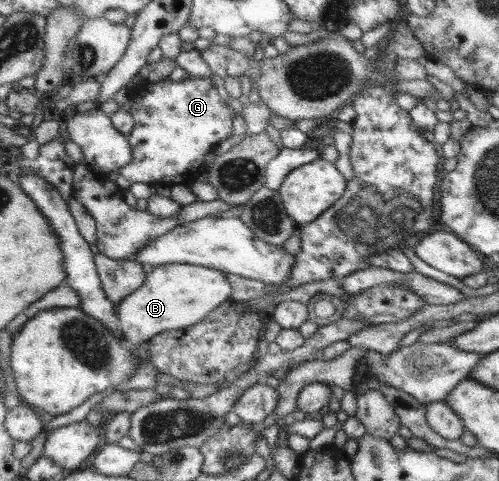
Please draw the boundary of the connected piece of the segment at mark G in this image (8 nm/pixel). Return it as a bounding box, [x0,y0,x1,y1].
[114,76,235,190]

